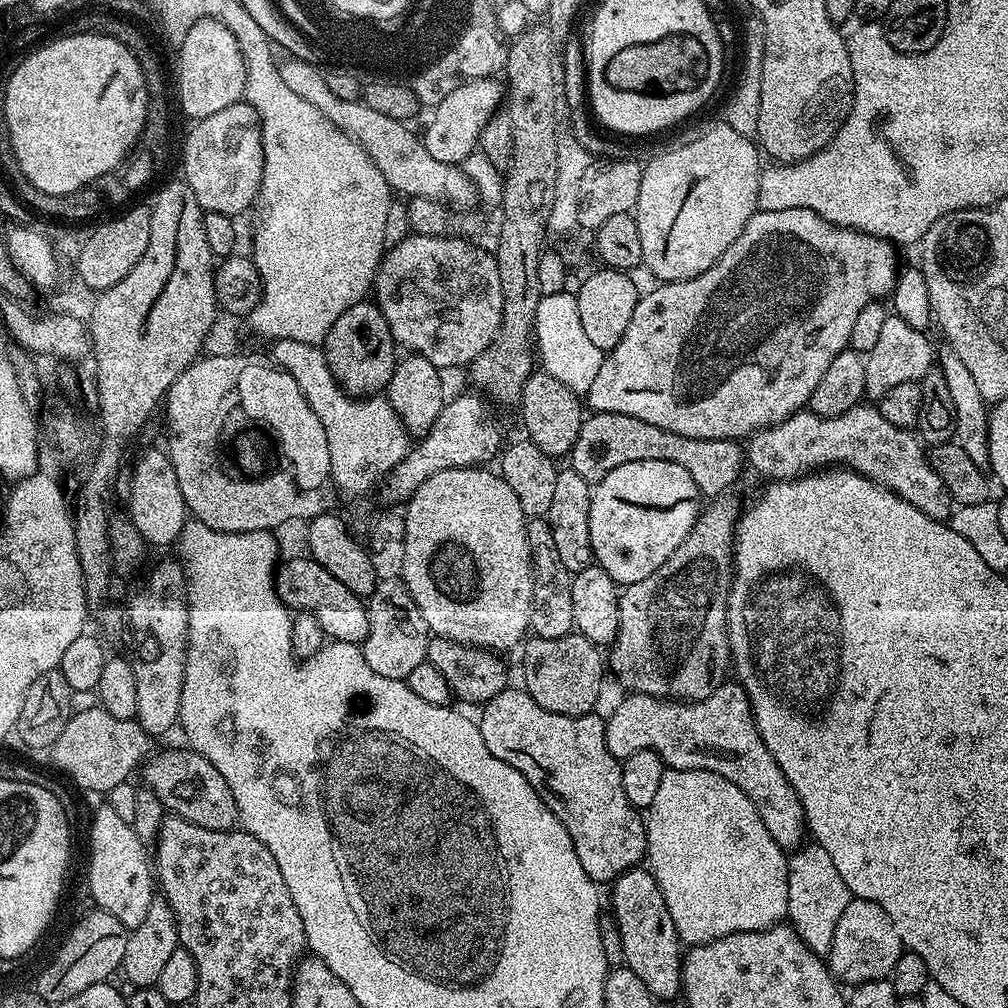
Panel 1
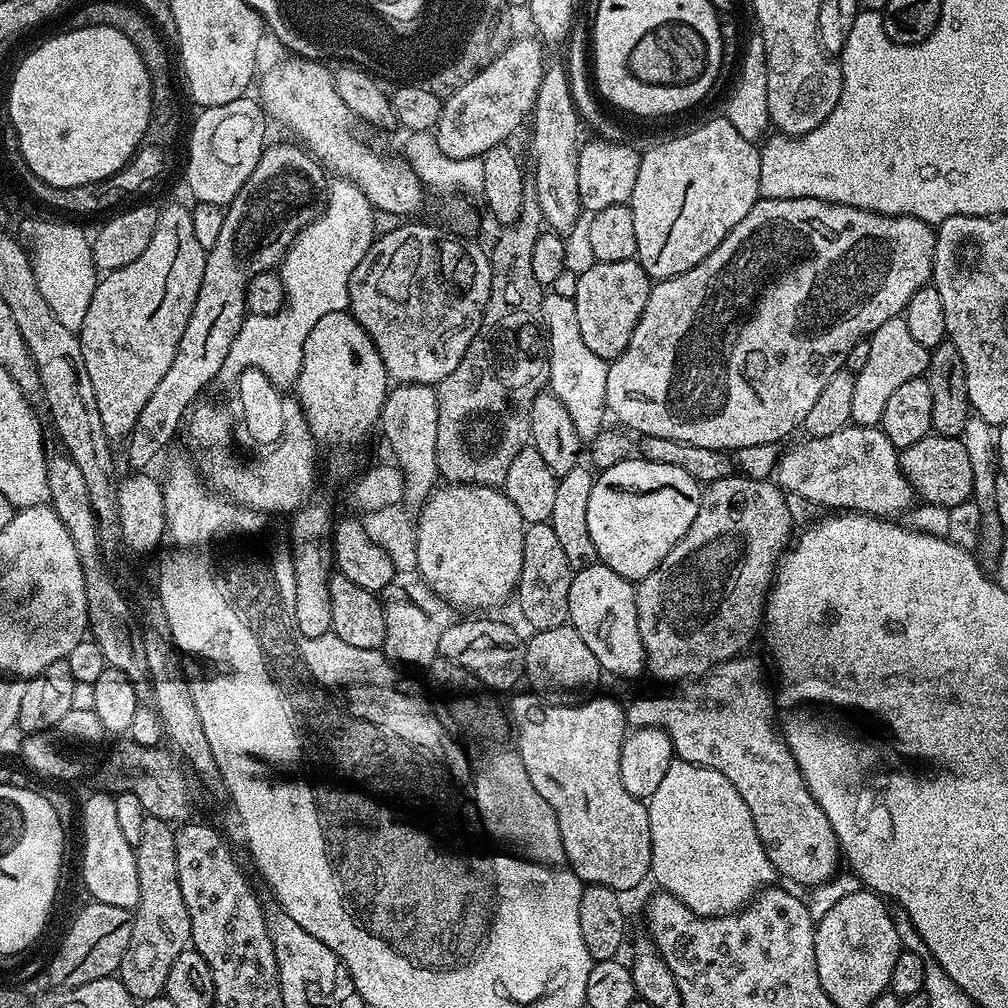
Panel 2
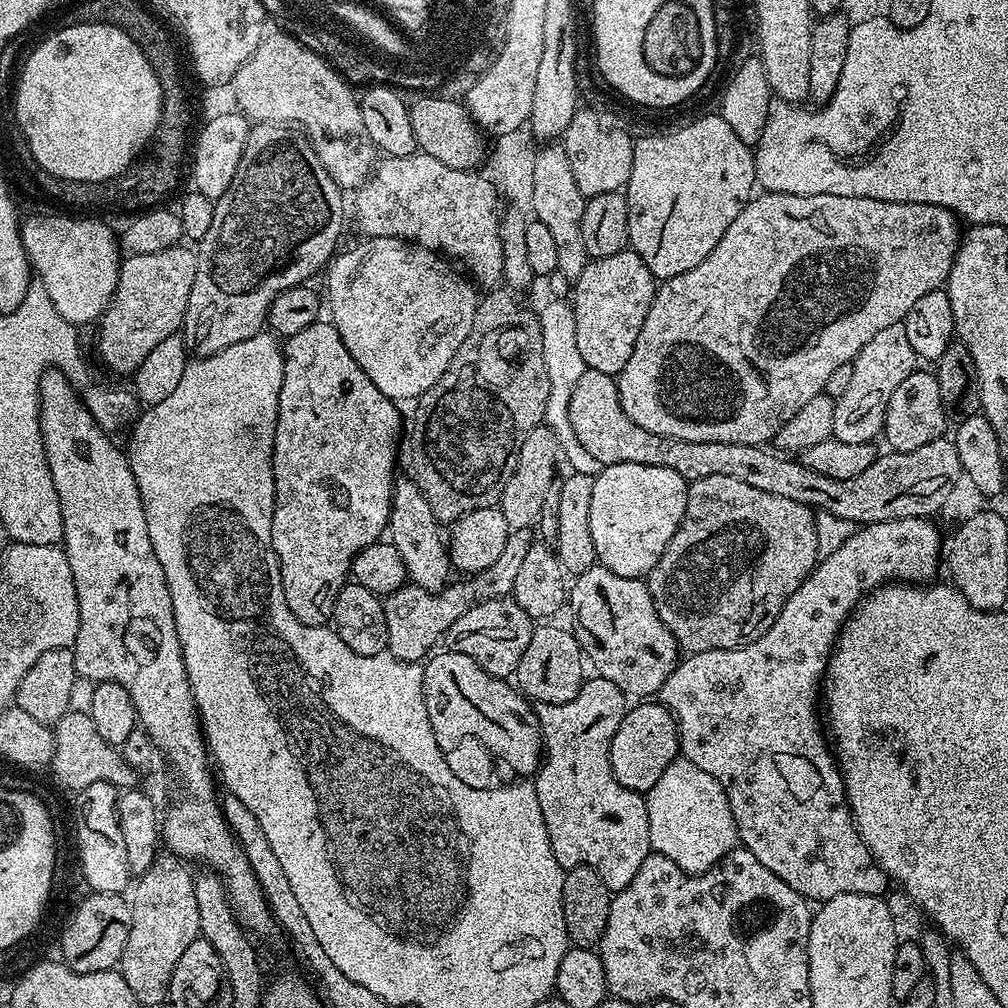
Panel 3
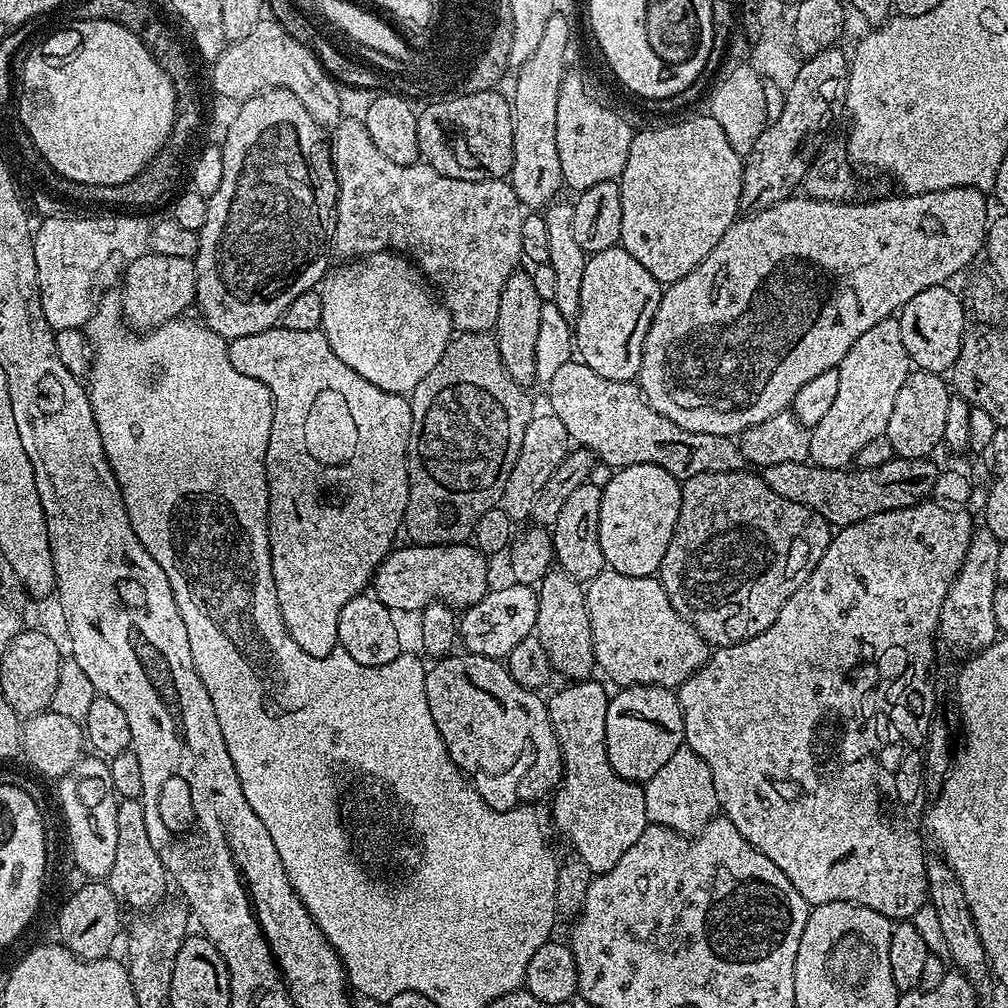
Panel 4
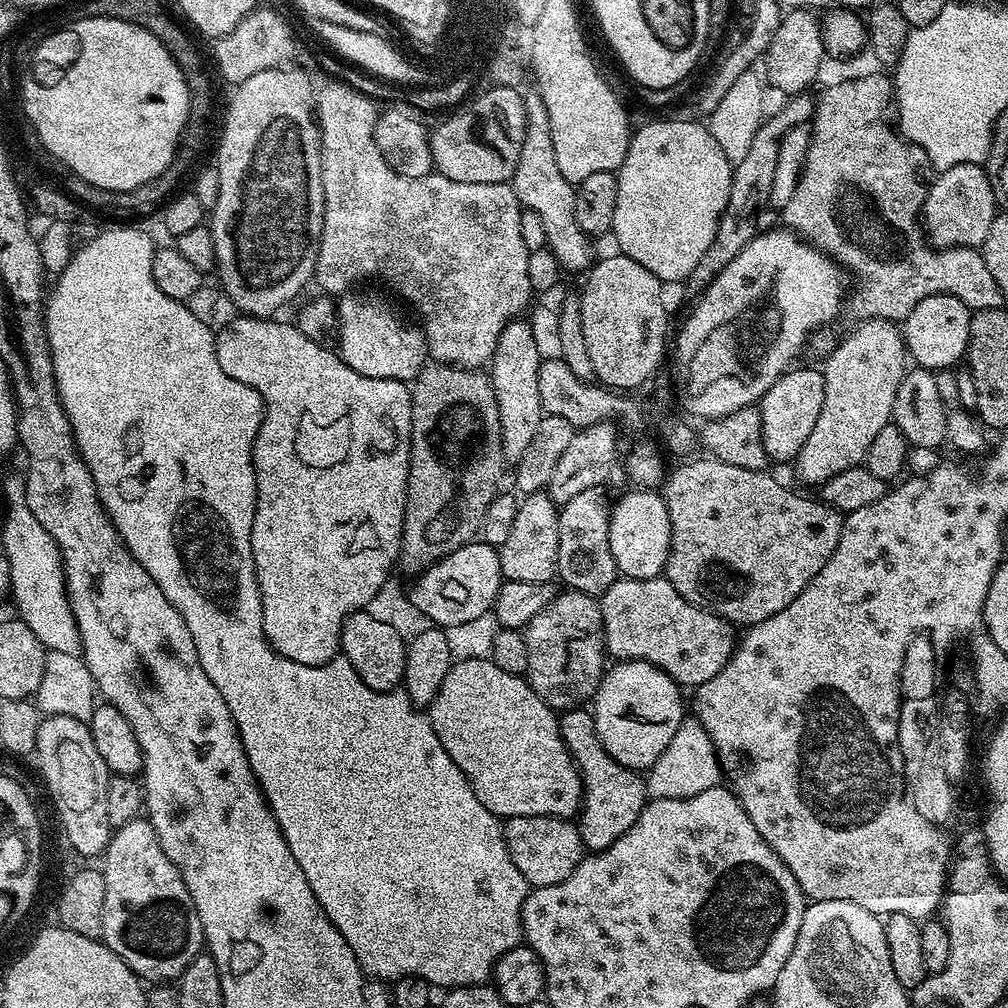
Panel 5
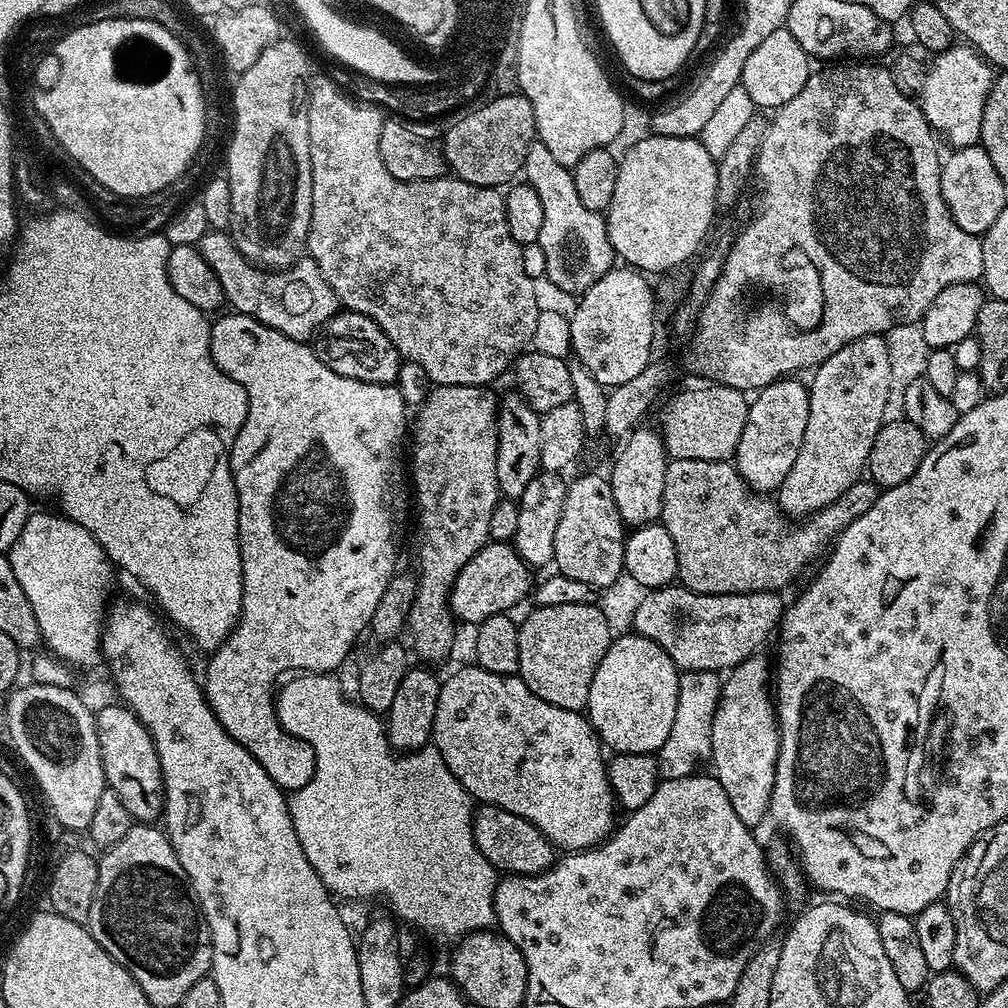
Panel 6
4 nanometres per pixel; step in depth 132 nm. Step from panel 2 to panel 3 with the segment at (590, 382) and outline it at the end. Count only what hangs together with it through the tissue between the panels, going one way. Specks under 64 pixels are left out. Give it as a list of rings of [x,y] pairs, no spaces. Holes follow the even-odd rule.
[[[568,300],[547,303],[538,308],[542,330],[542,358],[546,358],[546,375],[550,378],[550,394],[546,397],[543,423],[554,430],[560,443],[563,459],[568,459],[569,469],[595,478],[601,470],[598,458],[593,458],[578,442],[574,426],[570,424],[570,394],[578,386],[578,378],[585,372],[584,359],[578,351],[578,333],[574,330],[574,310]]]

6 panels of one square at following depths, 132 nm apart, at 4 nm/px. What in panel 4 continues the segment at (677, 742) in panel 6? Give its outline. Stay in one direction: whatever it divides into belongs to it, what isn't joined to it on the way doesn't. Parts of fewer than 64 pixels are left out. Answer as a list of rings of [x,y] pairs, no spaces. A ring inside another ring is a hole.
[[[681,746],[663,764],[654,778],[643,781],[646,798],[646,814],[649,824],[666,826],[675,832],[695,834],[709,824],[717,815],[718,805],[714,794],[714,778],[710,778],[710,766],[686,746]]]

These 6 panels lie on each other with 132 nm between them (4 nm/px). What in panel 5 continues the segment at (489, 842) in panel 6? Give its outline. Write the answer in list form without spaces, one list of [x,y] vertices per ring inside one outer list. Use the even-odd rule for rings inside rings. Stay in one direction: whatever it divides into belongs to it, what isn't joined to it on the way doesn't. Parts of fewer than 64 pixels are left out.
[[[520,815],[509,817],[502,827],[511,861],[514,862],[514,866],[517,866],[518,870],[521,870],[529,887],[541,888],[565,881],[577,868],[578,862],[583,860],[584,847],[579,827],[569,819],[557,816]]]

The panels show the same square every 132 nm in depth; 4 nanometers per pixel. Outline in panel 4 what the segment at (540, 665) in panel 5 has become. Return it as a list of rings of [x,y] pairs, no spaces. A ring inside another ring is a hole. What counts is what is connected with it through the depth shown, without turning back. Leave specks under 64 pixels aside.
[[[554,562],[540,581],[536,593],[539,598],[539,608],[534,634],[542,642],[553,671],[574,682],[587,679],[593,673],[591,670],[595,669],[596,663],[583,585],[566,573],[560,564]]]

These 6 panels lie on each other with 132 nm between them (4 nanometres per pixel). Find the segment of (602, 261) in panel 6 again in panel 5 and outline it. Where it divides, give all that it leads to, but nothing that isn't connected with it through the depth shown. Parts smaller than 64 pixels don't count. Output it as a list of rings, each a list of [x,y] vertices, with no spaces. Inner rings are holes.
[[[539,91],[524,92],[526,106],[526,138],[522,138],[522,154],[518,154],[518,166],[511,178],[511,186],[520,199],[521,209],[538,214],[542,218],[542,227],[546,230],[547,248],[558,258],[561,269],[583,273],[593,263],[593,241],[578,226],[574,218],[576,209],[576,189],[566,182],[558,171],[558,158],[554,154],[554,138],[550,135],[550,114],[542,102]]]

